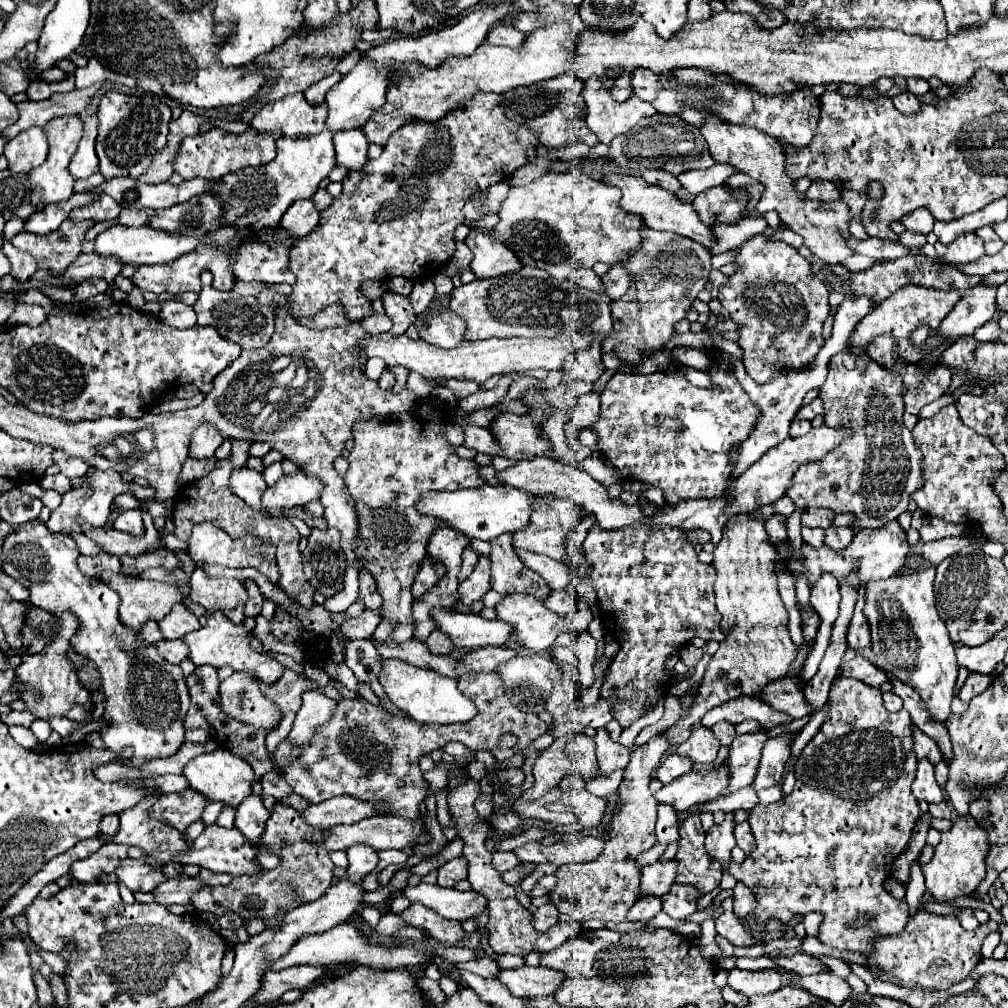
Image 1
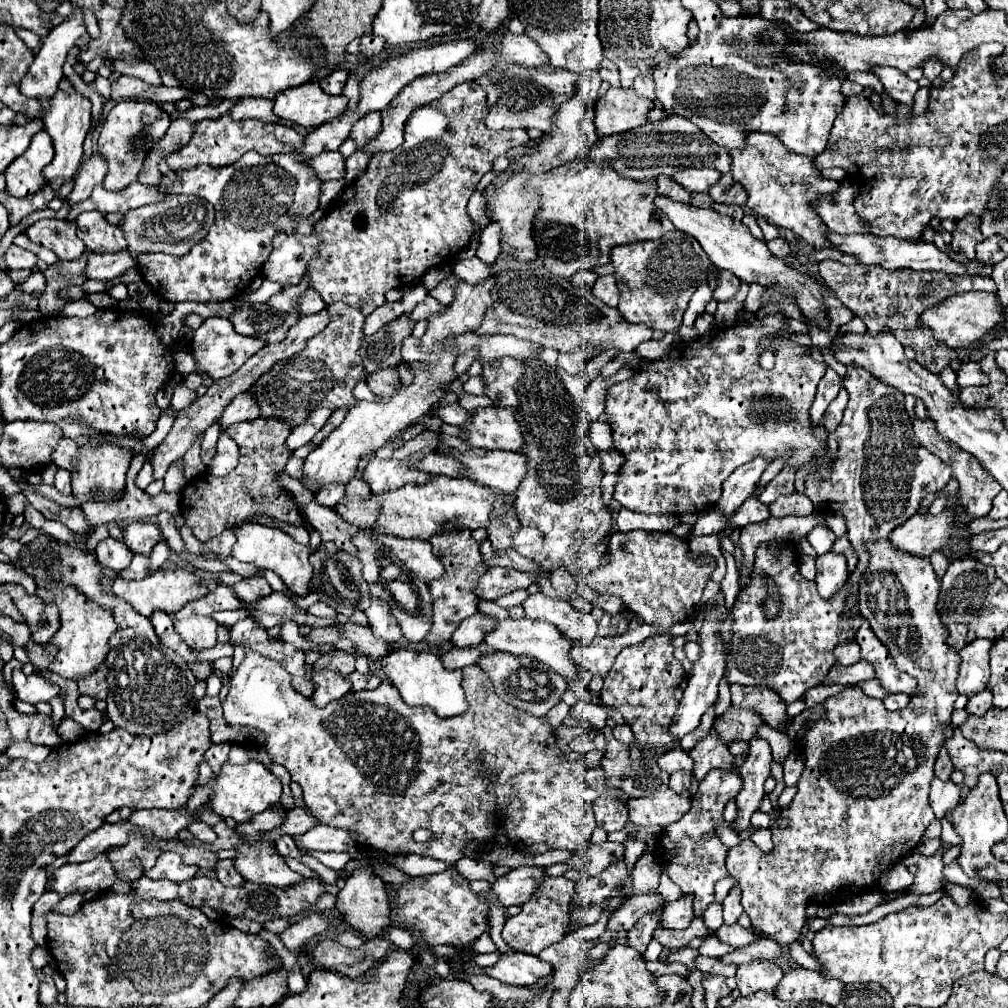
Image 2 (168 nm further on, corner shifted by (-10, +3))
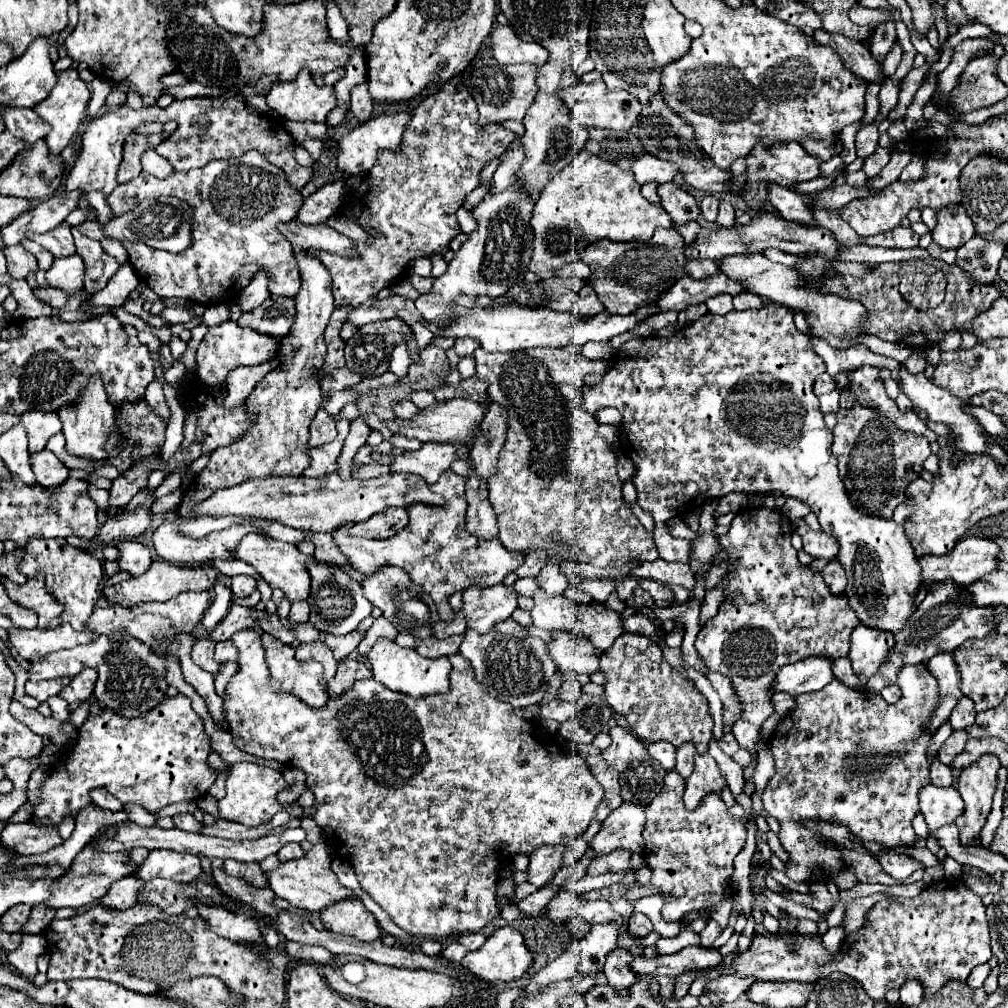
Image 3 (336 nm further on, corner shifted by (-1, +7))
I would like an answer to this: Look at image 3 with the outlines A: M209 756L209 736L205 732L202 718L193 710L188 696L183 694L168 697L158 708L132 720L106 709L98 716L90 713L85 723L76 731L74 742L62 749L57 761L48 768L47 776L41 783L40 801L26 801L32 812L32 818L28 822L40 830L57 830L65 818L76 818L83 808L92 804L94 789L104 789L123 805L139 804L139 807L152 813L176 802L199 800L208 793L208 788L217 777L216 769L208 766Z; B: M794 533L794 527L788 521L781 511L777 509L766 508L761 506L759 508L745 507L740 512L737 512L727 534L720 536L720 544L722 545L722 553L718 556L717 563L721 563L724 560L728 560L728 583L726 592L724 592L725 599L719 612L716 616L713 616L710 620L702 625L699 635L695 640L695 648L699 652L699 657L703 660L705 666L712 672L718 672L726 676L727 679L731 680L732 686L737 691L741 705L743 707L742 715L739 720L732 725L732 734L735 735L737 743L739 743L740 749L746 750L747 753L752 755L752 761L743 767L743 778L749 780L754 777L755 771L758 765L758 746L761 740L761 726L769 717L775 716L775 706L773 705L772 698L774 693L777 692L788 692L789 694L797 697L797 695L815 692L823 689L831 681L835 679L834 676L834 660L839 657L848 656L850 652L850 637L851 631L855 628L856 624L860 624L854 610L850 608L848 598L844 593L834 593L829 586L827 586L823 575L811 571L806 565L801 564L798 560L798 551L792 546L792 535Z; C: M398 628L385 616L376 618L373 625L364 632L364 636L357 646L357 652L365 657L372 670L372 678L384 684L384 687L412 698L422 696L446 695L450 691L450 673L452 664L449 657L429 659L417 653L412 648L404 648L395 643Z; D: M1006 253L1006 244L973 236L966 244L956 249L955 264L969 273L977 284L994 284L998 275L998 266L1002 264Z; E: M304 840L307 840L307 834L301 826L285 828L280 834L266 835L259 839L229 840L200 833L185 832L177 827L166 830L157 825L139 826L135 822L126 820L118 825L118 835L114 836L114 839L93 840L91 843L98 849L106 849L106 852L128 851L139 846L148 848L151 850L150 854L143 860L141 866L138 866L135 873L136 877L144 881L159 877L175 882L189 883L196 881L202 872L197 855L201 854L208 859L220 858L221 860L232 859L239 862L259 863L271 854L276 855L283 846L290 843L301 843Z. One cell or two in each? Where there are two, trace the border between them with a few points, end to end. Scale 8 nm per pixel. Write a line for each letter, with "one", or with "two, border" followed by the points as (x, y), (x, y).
A: one
B: two, border (833, 660), (819, 656), (809, 656), (787, 663), (775, 676), (774, 692)
C: two, border (393, 641), (385, 638), (380, 639), (365, 657)
D: one
E: two, border (151, 850), (153, 848), (169, 848), (196, 855)

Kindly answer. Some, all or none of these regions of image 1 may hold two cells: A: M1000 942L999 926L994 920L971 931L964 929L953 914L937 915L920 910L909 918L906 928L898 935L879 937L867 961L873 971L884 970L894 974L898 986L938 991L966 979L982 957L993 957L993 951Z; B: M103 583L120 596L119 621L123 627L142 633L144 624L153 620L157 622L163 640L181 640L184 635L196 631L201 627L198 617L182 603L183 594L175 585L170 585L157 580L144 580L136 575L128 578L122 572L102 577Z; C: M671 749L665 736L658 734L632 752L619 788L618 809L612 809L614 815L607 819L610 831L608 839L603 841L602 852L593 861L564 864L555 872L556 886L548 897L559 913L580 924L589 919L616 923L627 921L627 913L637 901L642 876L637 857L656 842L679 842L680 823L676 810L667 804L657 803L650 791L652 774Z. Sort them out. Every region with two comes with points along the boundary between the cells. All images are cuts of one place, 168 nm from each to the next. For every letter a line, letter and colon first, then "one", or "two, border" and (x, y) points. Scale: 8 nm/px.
A: two, border (998, 930), (992, 930), (981, 942), (980, 953), (982, 956)
B: two, border (181, 602), (176, 602), (157, 622)
C: two, border (657, 803), (654, 828), (657, 841)

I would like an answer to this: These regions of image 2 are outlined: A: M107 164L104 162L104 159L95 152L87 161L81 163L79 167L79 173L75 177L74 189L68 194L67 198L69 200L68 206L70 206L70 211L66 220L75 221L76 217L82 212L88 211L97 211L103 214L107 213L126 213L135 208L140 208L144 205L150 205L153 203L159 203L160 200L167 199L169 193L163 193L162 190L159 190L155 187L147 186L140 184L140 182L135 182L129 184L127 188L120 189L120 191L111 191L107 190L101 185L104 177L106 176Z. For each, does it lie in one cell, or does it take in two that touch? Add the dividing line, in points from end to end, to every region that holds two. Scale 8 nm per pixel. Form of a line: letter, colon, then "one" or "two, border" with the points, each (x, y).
A: two, border (100, 185), (98, 184), (85, 199), (76, 203), (70, 209)

